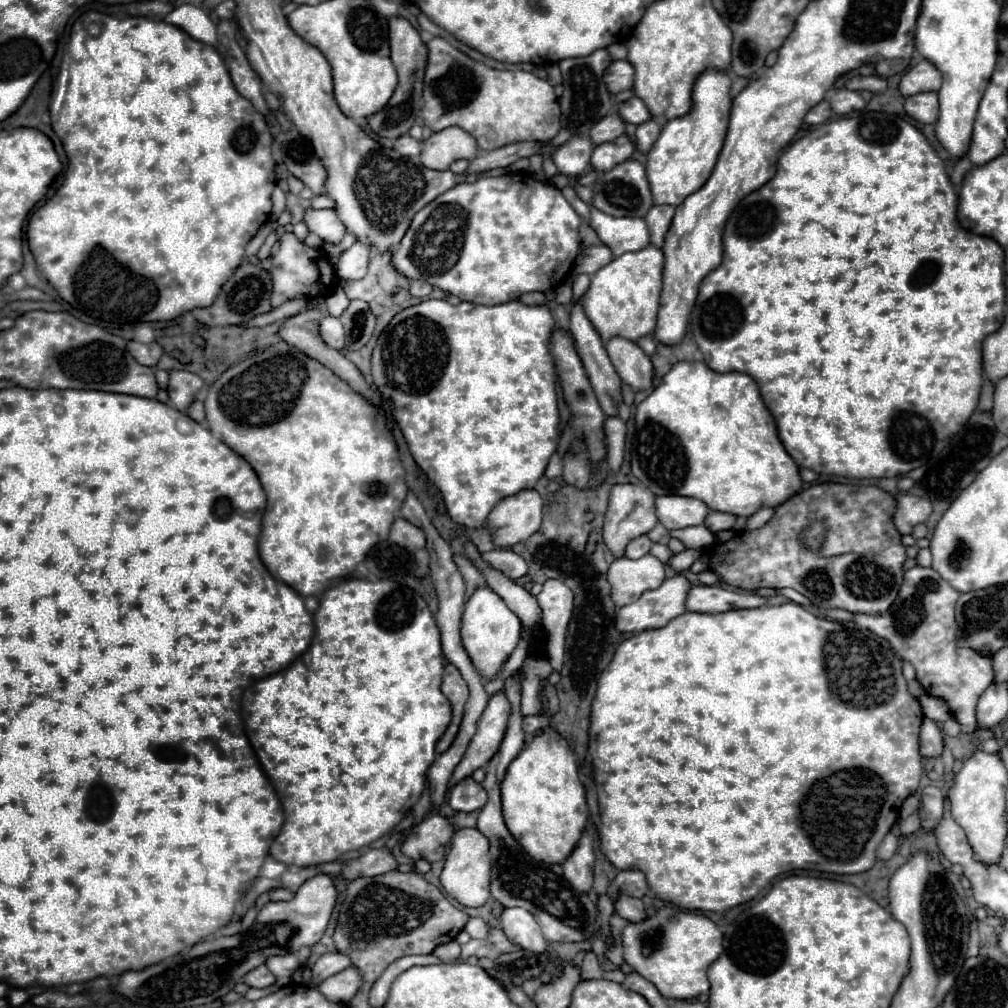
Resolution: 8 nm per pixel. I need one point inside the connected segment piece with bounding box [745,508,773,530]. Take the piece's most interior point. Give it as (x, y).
(759, 518)

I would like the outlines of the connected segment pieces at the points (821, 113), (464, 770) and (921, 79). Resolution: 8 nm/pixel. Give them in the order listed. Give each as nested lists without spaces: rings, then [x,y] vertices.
[[[819,102],[815,108],[811,108],[805,116],[805,122],[807,124],[823,124],[831,118],[831,108],[829,108],[829,102]]]
[[[497,692],[489,700],[485,712],[481,714],[481,718],[477,722],[477,732],[475,732],[473,740],[469,742],[469,748],[467,748],[463,760],[455,768],[455,774],[449,782],[449,786],[459,784],[463,778],[471,776],[477,768],[483,768],[497,754],[501,740],[505,736],[507,716],[509,716],[509,702],[507,702],[505,694]]]
[[[919,60],[915,66],[909,68],[909,72],[905,72],[899,90],[901,94],[907,96],[915,96],[919,92],[937,92],[941,86],[941,74],[939,70],[927,62],[927,60]]]

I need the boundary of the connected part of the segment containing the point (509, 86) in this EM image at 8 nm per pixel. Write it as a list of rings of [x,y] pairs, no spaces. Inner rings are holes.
[[[443,38],[427,42],[429,62],[423,88],[423,122],[433,132],[451,124],[469,132],[481,150],[495,150],[507,144],[527,140],[551,140],[561,128],[561,110],[557,94],[547,80],[531,72],[509,72],[489,68]]]

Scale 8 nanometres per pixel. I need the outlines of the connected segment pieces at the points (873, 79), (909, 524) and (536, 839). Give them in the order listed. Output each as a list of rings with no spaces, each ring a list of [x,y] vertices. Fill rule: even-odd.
[[[853,76],[847,82],[847,88],[851,90],[867,90],[873,94],[881,94],[887,90],[887,80],[881,76]]]
[[[913,494],[897,496],[897,512],[895,526],[901,534],[911,534],[919,522],[925,522],[931,514],[931,502],[927,498],[919,498]]]
[[[551,730],[529,740],[525,750],[511,762],[507,776],[501,782],[501,802],[509,832],[537,862],[565,862],[571,856],[571,850],[579,844],[589,820],[577,758],[567,742]]]

